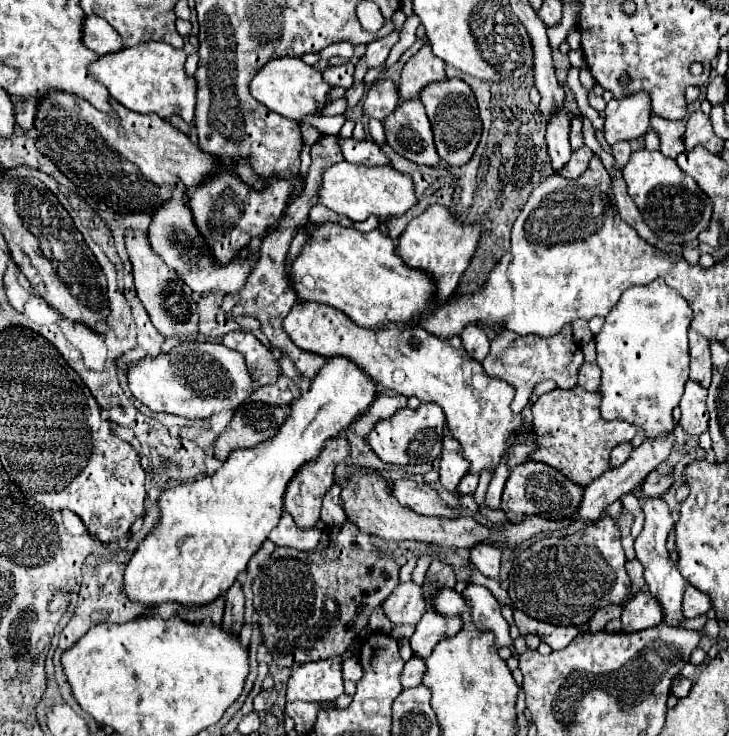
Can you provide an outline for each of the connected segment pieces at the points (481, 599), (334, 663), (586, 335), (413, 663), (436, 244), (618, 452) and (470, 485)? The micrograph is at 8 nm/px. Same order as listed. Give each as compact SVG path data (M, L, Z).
M467 586L463 596L471 604L473 622L481 630L495 632L495 646L511 646L509 624L501 616L501 604L495 600L495 596L485 586Z
M341 658L301 664L293 670L287 688L287 702L327 702L339 698L343 694Z
M575 320L573 322L573 336L575 336L575 342L579 346L587 344L593 338L593 334L591 334L591 330L589 330L589 326L587 326L585 320Z
M413 656L411 660L405 662L403 674L401 674L401 686L403 688L419 686L423 682L423 674L425 674L425 662L421 658Z
M433 204L409 222L399 238L397 252L409 268L429 272L437 282L437 298L445 300L455 292L465 268L469 266L477 248L477 238L481 238L481 224L463 224L447 206Z
M625 442L625 444L617 446L617 448L613 448L613 452L611 452L611 466L613 466L613 468L615 468L615 466L621 466L621 464L629 458L631 450L633 450L631 442Z
M467 474L467 476L465 476L463 480L461 480L461 484L459 484L457 492L459 492L459 494L467 494L467 492L475 492L475 488L477 488L477 482L479 482L479 476Z

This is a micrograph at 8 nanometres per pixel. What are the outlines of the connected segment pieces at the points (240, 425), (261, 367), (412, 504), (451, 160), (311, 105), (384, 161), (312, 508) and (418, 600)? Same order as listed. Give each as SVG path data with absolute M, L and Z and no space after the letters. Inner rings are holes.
M261 402L243 404L235 410L231 424L215 440L213 454L217 460L225 462L229 452L237 448L255 448L257 444L273 438L287 420L287 410L279 406L269 406Z
M229 332L223 336L223 344L245 356L251 376L261 384L273 384L279 378L279 362L251 332Z
M397 480L393 482L393 494L397 496L397 500L415 510L417 514L423 516L445 516L445 518L457 518L459 512L449 508L439 494L425 482L415 482L415 480Z
M459 78L443 80L437 84L425 86L425 90L421 90L421 102L431 120L435 148L437 148L439 158L443 162L447 162L447 166L467 164L473 156L473 150L479 144L479 138L481 138L481 118L479 118L477 102L475 102L471 88Z
M271 58L251 80L251 94L255 100L265 104L269 110L291 118L291 120L301 120L305 114L315 114L325 106L329 84L323 80L321 72L315 70L313 66L307 66L301 58Z
M339 138L341 150L345 160L353 162L353 164L365 164L365 166L389 166L391 160L385 156L385 152L375 144L375 142L355 142L351 140L343 140Z
M337 436L335 440L327 440L325 448L317 456L317 460L309 462L305 468L297 470L297 476L289 482L289 488L285 490L285 500L283 500L283 510L293 516L297 526L301 528L311 528L319 520L319 510L321 510L321 500L329 486L333 484L333 472L335 466L345 462L349 458L349 442L343 436Z
M415 582L399 584L381 604L385 616L393 624L417 624L427 612L421 586Z

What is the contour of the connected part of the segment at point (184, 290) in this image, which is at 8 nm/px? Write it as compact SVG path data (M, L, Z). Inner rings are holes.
M129 230L127 232L127 250L129 260L133 264L133 278L135 278L135 290L139 300L143 302L145 310L149 312L149 318L153 326L163 334L165 338L181 336L187 342L199 340L199 310L195 300L191 298L191 290L177 278L175 270L171 270L149 246L147 232L143 230Z

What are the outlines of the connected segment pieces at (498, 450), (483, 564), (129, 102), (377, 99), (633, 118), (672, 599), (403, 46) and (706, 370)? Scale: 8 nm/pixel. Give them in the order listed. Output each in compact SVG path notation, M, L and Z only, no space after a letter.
M297 304L283 320L283 328L289 338L303 350L321 356L343 356L357 364L375 384L385 386L403 396L417 396L421 402L435 402L443 408L447 426L463 446L463 456L471 462L469 472L481 472L485 468L495 470L501 456L509 454L509 468L523 464L527 456L537 448L533 434L515 442L515 434L523 426L523 418L511 412L511 400L515 388L499 378L489 378L481 364L465 350L460 336L451 340L439 340L423 328L389 324L383 330L367 330L337 308L327 304Z
M477 544L477 546L471 548L471 560L481 570L481 574L485 574L487 578L501 580L499 578L499 570L501 570L499 568L499 558L501 558L501 550L497 546Z
M141 42L131 48L121 48L121 52L111 52L109 56L97 58L89 72L105 84L109 94L123 104L125 108L149 114L155 112L163 118L171 114L179 114L185 122L193 120L195 110L195 78L189 78L185 74L185 58L187 54L183 50L175 50L173 46L165 42Z
M381 78L377 80L375 86L369 88L363 102L363 112L369 118L385 120L385 116L389 116L397 108L397 104L399 104L399 94L397 94L395 82Z
M639 92L623 100L611 100L605 108L605 140L609 146L621 140L633 140L649 130L649 96Z
M647 498L647 502L643 504L643 512L645 512L645 526L643 532L635 538L635 552L637 552L637 560L643 564L645 572L645 582L649 588L649 594L661 604L663 608L663 622L667 626L681 626L681 622L685 620L681 616L681 596L685 592L685 584L687 580L681 576L679 568L673 564L669 550L665 546L667 542L667 534L673 528L673 520L671 520L671 512L667 508L667 504L661 498Z
M409 16L407 18L407 22L405 22L405 26L403 26L403 30L399 32L399 42L391 48L391 52L389 52L389 58L385 60L385 68L381 70L383 74L401 58L401 54L417 40L415 38L415 30L417 30L417 26L419 26L421 22L419 22L419 18L417 16Z
M689 330L689 352L691 352L691 380L709 388L711 382L711 354L709 340L699 332Z

